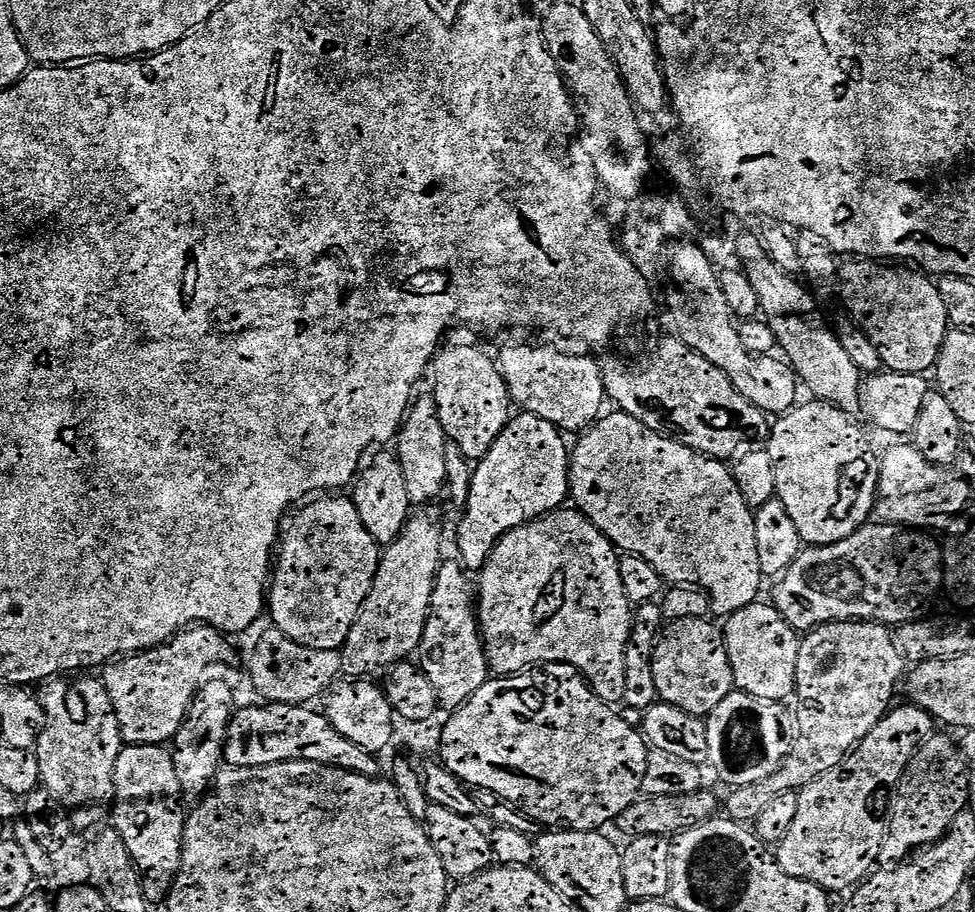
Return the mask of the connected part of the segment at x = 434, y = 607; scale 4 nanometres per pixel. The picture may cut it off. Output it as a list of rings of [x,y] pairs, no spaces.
[[[445,559],[441,563],[418,649],[418,663],[434,686],[437,701],[448,710],[461,708],[490,679],[478,619],[478,588],[473,577],[471,580],[468,576],[469,569],[459,559]]]

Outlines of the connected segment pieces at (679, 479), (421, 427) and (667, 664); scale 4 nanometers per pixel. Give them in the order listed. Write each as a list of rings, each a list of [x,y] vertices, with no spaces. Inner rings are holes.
[[[616,412],[613,416],[605,415],[596,420],[590,428],[579,437],[576,448],[571,449],[570,463],[568,465],[568,486],[571,499],[576,499],[575,507],[583,512],[584,517],[592,521],[592,525],[601,532],[606,539],[612,541],[613,545],[621,553],[633,552],[633,557],[642,559],[654,570],[659,572],[665,581],[676,586],[688,586],[693,583],[692,576],[688,572],[696,575],[695,583],[701,592],[708,593],[710,608],[713,613],[717,612],[720,618],[732,616],[738,610],[746,606],[757,603],[760,592],[760,580],[762,573],[758,566],[758,538],[754,538],[754,509],[747,504],[743,497],[739,483],[733,476],[733,469],[723,460],[717,460],[711,456],[703,456],[695,448],[689,448],[687,444],[679,439],[671,440],[668,436],[663,436],[660,432],[655,432],[652,428],[647,428],[636,416],[627,416],[624,412]]]
[[[425,394],[409,407],[396,439],[396,453],[402,466],[402,474],[405,475],[406,494],[410,494],[413,505],[424,506],[427,505],[424,504],[427,500],[436,500],[445,495],[448,482],[447,445],[448,439],[437,414],[436,399]]]
[[[708,618],[671,621],[668,629],[659,633],[652,650],[654,682],[658,685],[660,700],[701,718],[710,715],[714,706],[734,691],[723,631],[710,621]]]

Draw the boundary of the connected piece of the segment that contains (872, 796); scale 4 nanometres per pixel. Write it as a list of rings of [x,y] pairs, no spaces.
[[[904,702],[901,708],[893,707],[876,723],[874,730],[870,730],[870,734],[866,734],[866,738],[862,738],[844,760],[838,762],[838,766],[826,770],[818,778],[814,778],[814,782],[796,792],[798,810],[794,814],[794,823],[790,830],[786,830],[786,838],[782,838],[774,848],[776,860],[786,874],[816,883],[825,892],[835,894],[855,889],[877,867],[884,835],[888,833],[886,817],[894,789],[903,780],[904,771],[919,746],[933,735],[932,723],[932,713],[919,704]]]

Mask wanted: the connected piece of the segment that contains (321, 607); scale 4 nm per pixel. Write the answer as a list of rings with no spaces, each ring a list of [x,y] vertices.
[[[328,494],[325,500],[316,500],[313,504],[305,503],[305,508],[297,507],[295,509],[296,516],[293,514],[285,515],[280,529],[280,538],[278,541],[279,551],[292,552],[285,560],[277,559],[274,564],[274,571],[270,576],[270,587],[266,597],[266,612],[270,617],[272,615],[271,623],[280,629],[282,634],[286,634],[294,642],[298,642],[302,646],[310,646],[314,650],[330,650],[335,652],[343,649],[346,638],[350,634],[350,630],[354,626],[354,622],[358,618],[358,614],[362,610],[362,606],[366,602],[366,598],[370,594],[370,590],[374,586],[374,578],[376,571],[380,565],[380,557],[382,555],[381,545],[376,543],[376,539],[370,534],[370,530],[366,530],[366,526],[362,522],[362,518],[358,518],[358,510],[356,509],[355,499],[349,498],[348,500],[344,494]]]

